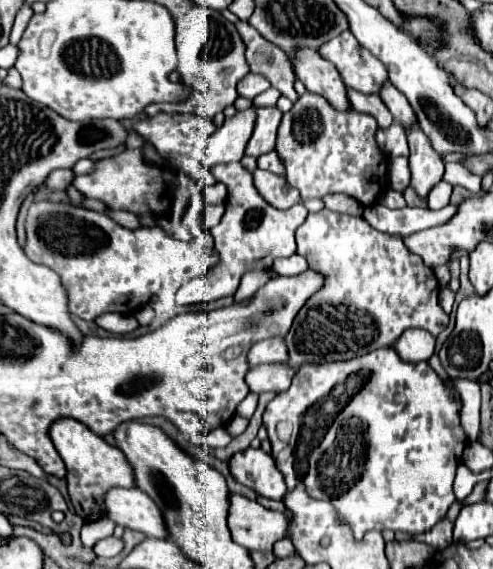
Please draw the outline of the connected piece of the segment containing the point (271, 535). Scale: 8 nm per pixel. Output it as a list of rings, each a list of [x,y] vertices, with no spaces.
[[[230,495],[228,527],[232,539],[248,551],[272,551],[274,543],[286,537],[288,519],[272,509],[262,507],[242,495]]]

